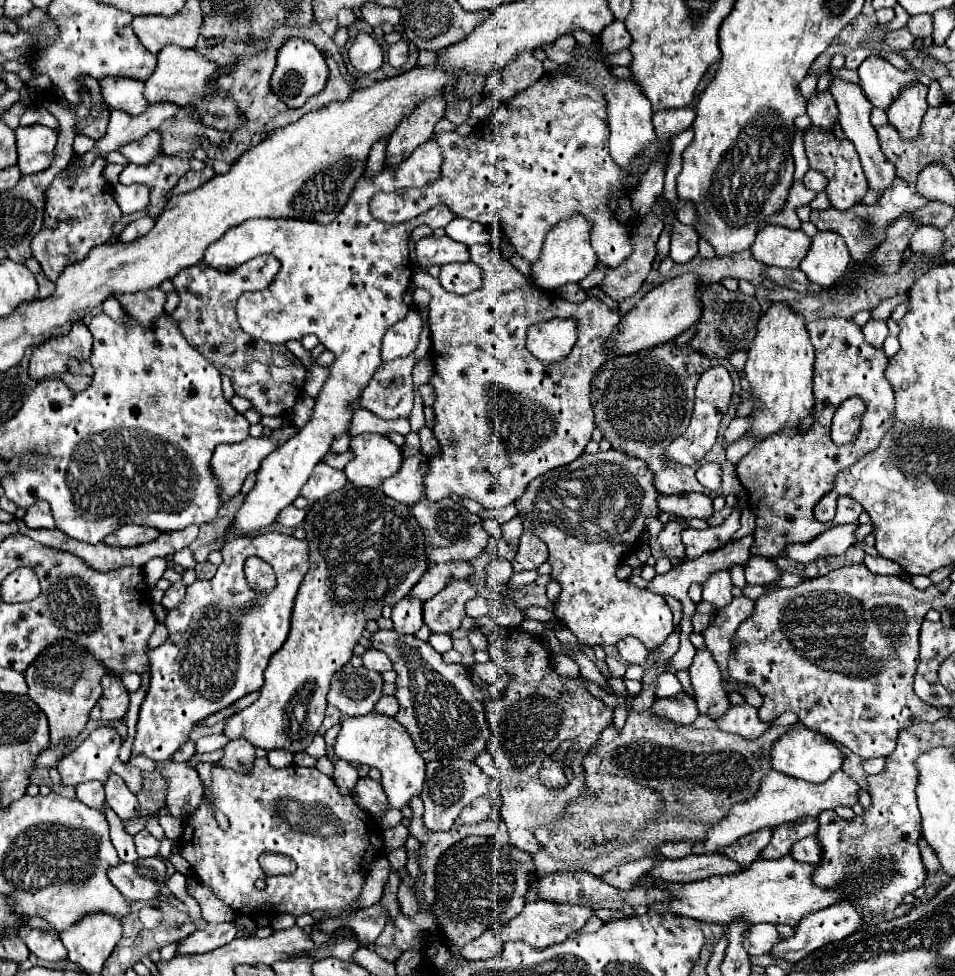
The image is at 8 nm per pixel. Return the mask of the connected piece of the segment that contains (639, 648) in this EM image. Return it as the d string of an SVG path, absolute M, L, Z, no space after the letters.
M623 638L617 644L617 650L619 650L619 656L631 664L643 664L649 654L649 650L637 638Z

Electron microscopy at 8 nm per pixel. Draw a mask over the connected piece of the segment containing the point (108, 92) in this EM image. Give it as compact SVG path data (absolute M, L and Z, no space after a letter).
M101 78L99 82L101 86L101 96L103 100L115 108L115 110L123 110L127 114L141 114L149 102L143 98L143 82L135 80L135 78Z

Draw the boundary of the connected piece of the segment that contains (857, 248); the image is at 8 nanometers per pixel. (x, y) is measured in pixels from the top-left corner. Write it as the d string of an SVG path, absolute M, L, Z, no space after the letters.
M885 196L879 198L877 204L873 206L861 206L861 204L855 204L851 206L849 210L837 210L837 208L829 208L829 210L813 210L811 212L811 222L819 228L819 230L831 230L831 232L837 232L845 238L847 246L849 246L849 252L853 256L853 260L863 260L871 254L871 250L875 250L875 246L883 240L883 230L887 230L887 226L891 226L891 220L899 218L903 214L903 210L893 204L893 196Z

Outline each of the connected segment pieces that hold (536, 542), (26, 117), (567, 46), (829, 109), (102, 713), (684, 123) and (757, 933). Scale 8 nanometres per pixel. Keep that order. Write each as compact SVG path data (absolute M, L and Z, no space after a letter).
M523 532L512 567L514 573L536 570L548 559L546 544L531 532Z
M37 106L37 108L27 108L25 114L21 116L21 126L33 126L33 124L43 124L43 126L55 128L59 122L53 114L47 112L47 108Z
M563 34L553 44L543 46L543 52L549 60L557 64L567 64L567 58L571 58L571 46L575 46L575 38L571 34Z
M815 92L807 102L807 114L815 126L831 130L831 126L837 122L837 104L831 92Z
M111 674L101 678L103 694L97 704L89 712L89 720L121 720L129 708L129 694L123 688L119 678L111 678Z
M691 104L685 108L671 108L671 110L653 112L653 126L657 132L657 140L661 144L667 144L679 130L689 128L693 118L695 118L695 112L693 112Z
M753 924L747 928L747 934L743 936L743 948L747 950L749 956L759 956L767 954L771 946L779 940L779 934L775 926L771 924Z

